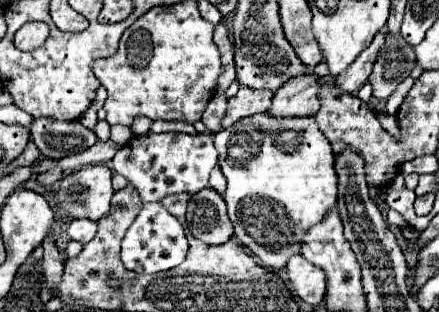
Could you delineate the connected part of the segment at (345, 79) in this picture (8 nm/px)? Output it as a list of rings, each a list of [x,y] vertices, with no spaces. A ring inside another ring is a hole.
[[[378,32],[376,36],[374,36],[374,42],[344,70],[344,72],[340,72],[340,76],[336,76],[334,78],[334,84],[342,90],[342,92],[356,92],[366,80],[368,80],[368,76],[370,76],[370,72],[372,72],[372,64],[374,64],[374,60],[376,60],[376,56],[378,56],[378,50],[380,50],[380,46],[384,44],[384,34],[382,32]]]

